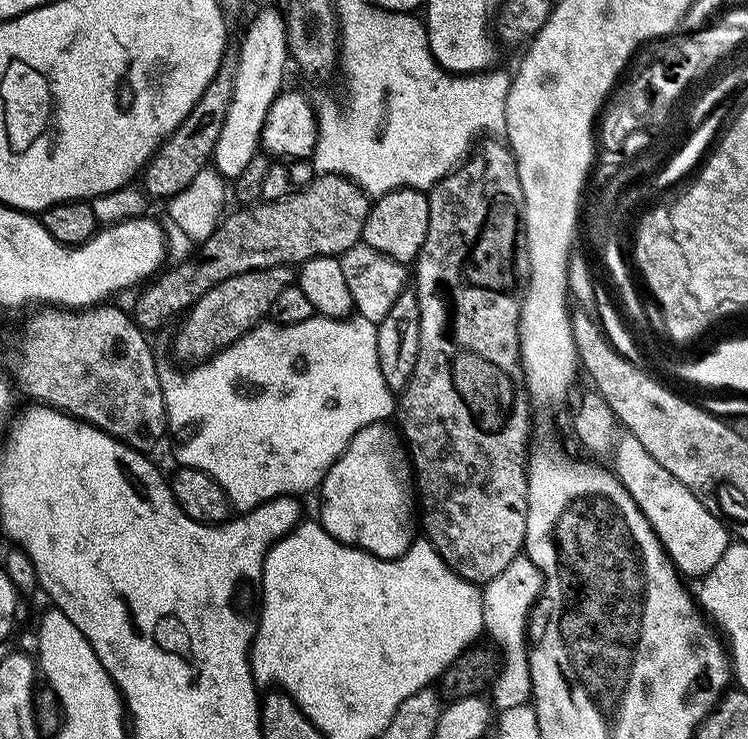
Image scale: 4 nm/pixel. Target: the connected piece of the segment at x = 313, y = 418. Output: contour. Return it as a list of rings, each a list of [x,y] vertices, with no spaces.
[[[314,314],[309,320],[297,324],[261,322],[215,356],[191,365],[184,371],[188,372],[175,372],[166,366],[160,368],[160,385],[168,411],[167,435],[170,440],[172,436],[172,444],[176,447],[175,463],[186,468],[197,468],[214,477],[227,494],[229,503],[240,512],[256,508],[278,495],[294,496],[310,490],[315,491],[323,483],[327,470],[344,452],[352,436],[368,424],[387,421],[394,412],[394,393],[386,386],[382,370],[378,370],[376,325],[359,318],[333,318]]]

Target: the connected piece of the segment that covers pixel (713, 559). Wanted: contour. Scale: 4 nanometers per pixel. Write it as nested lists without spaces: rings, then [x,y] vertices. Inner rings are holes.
[[[626,432],[617,439],[612,452],[613,458],[613,471],[626,486],[643,516],[652,524],[660,544],[677,571],[687,579],[700,580],[707,576],[732,542],[729,527],[727,530],[720,522],[721,517],[706,508],[697,493],[689,490],[674,474],[670,474],[651,458],[642,442],[634,435]]]

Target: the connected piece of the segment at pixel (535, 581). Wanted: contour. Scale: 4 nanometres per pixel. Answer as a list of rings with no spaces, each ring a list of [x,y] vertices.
[[[518,555],[498,574],[497,578],[483,585],[481,589],[482,618],[484,632],[499,646],[501,662],[494,681],[491,683],[491,703],[501,711],[520,706],[531,701],[532,679],[530,678],[527,652],[528,617],[540,596],[544,577],[528,556]]]

